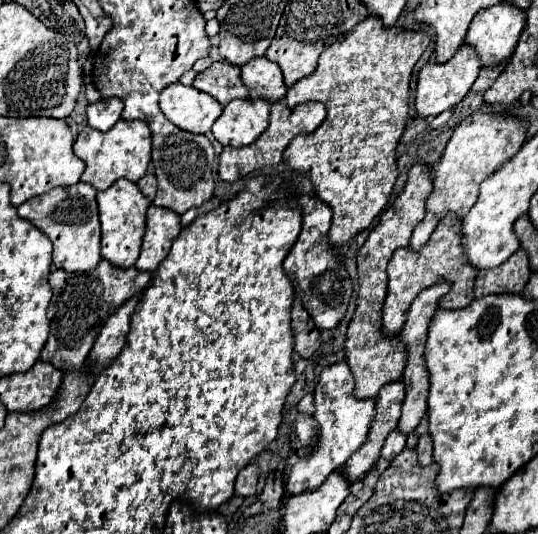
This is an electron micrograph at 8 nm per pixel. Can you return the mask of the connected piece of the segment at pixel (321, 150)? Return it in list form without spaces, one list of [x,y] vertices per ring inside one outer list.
[[[368,16],[322,52],[312,76],[298,80],[286,92],[285,101],[291,108],[318,101],[328,112],[316,132],[296,136],[288,144],[284,162],[308,178],[318,198],[332,208],[330,246],[348,244],[388,202],[398,176],[396,144],[408,120],[412,68],[428,44],[430,37],[424,31],[382,30],[382,20]]]

